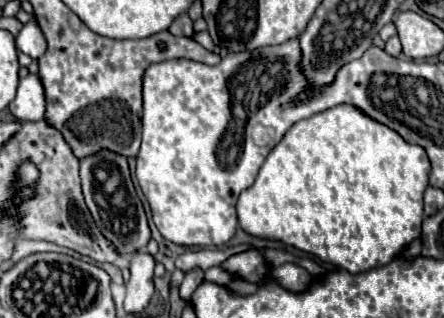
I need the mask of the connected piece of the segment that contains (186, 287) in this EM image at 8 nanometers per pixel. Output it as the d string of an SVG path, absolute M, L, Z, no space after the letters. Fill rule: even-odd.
M195 267L195 269L191 269L191 271L185 273L185 279L183 279L181 287L179 287L181 297L183 297L185 301L189 301L191 293L193 293L201 283L203 283L203 277L205 277L205 271L203 271L201 267Z

